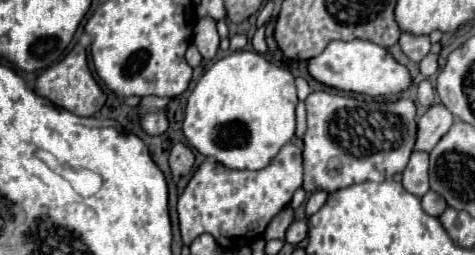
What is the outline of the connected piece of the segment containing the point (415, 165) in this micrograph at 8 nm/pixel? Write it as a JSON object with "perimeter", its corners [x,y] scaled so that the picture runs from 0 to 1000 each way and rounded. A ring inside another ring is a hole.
{"perimeter":[[[869,596],[857,659],[848,667],[848,737],[874,769],[891,769],[903,753],[903,604],[899,596]]]}

